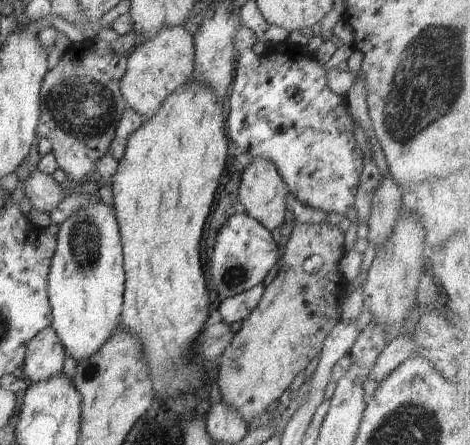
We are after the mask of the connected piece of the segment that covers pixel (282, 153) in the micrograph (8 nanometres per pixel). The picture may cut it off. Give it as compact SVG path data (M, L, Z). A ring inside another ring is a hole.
M284 41L272 45L263 54L250 49L237 52L235 79L226 100L227 137L243 153L273 163L283 182L299 203L327 214L346 216L354 206L365 155L354 137L354 123L347 111L346 95L337 95L327 84L327 71L306 47Z

